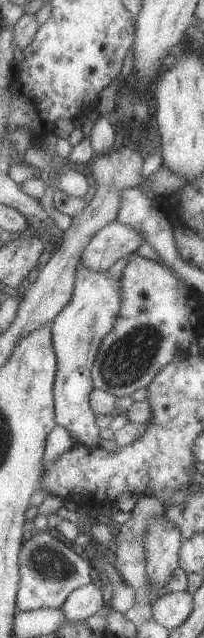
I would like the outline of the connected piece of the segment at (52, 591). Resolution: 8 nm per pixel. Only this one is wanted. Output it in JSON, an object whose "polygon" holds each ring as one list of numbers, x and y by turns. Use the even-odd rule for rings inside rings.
{"polygon":[[49,530,35,532,31,540,25,542,21,554,22,582,18,610,63,609,77,589,90,585,95,580,93,565,93,562,85,560,73,546,59,540]]}

